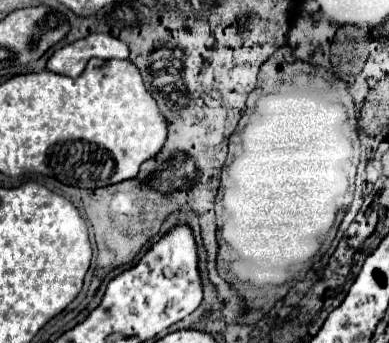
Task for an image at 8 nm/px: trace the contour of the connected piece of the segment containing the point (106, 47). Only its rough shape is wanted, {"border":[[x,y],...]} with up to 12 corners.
{"border":[[94,33],[58,49],[48,69],[78,77],[92,57],[128,59],[124,41]]}

